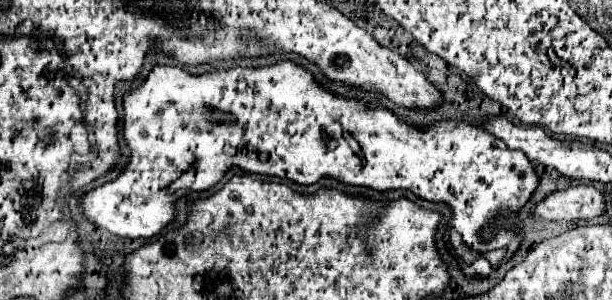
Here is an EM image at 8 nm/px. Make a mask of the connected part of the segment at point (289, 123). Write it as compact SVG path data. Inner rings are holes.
M279 59L269 67L231 67L229 71L215 69L201 75L191 75L181 67L153 65L147 79L141 85L131 87L123 95L123 109L123 137L131 151L131 175L119 175L117 179L107 181L101 187L85 191L79 197L79 209L93 225L129 239L153 237L173 219L173 203L189 191L165 193L165 187L191 165L197 163L196 182L192 185L192 191L213 187L227 169L237 165L243 171L277 175L305 185L311 185L321 177L335 177L347 185L365 185L377 191L409 189L421 199L437 203L443 201L451 205L451 223L469 247L479 253L499 251L499 257L495 257L493 263L489 257L479 257L469 267L467 275L487 277L495 267L499 267L499 263L511 259L511 255L521 245L521 237L511 231L511 223L507 223L505 219L499 219L495 223L497 231L491 237L481 237L479 231L493 217L499 217L499 213L513 213L523 207L539 181L533 165L523 153L507 149L501 139L487 133L485 129L453 119L437 121L429 127L409 125L383 105L369 105L363 103L363 99L343 97L339 93L327 91L321 83L315 81L311 71L291 59ZM207 109L227 109L227 113L231 113L235 121L211 121L211 117L207 117ZM343 131L349 131L359 143L357 151L347 145L347 141L343 139Z

